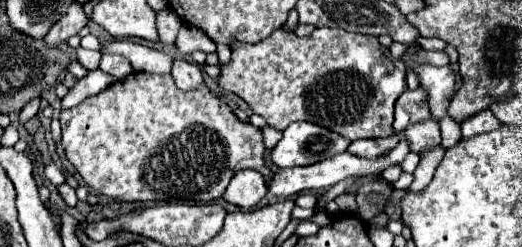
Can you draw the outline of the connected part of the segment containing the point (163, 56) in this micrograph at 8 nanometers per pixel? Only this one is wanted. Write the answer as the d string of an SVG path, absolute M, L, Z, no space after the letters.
M109 39L101 45L101 53L119 53L129 59L135 71L147 71L147 73L169 73L173 67L175 57L163 49L151 49L143 43L133 43L129 39L117 41Z

